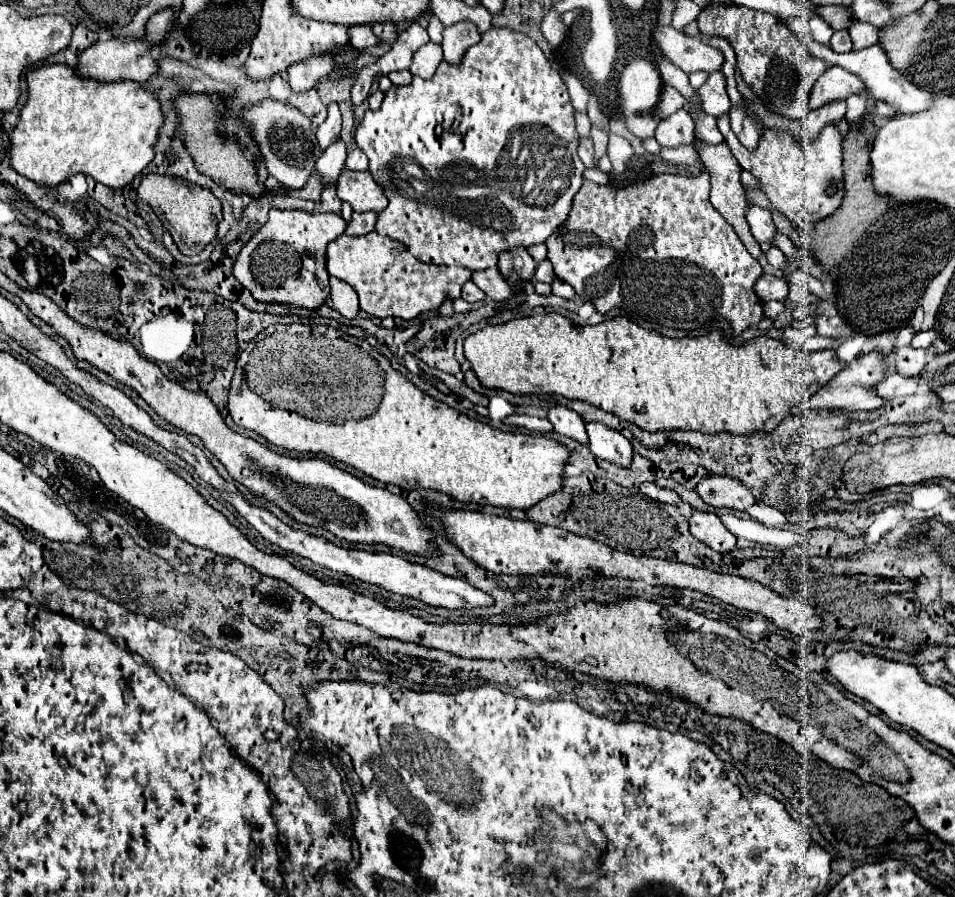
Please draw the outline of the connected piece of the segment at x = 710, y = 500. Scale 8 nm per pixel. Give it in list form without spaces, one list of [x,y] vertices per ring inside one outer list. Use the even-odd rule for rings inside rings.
[[[710,475],[702,479],[696,491],[710,507],[728,507],[734,511],[744,511],[756,503],[756,497],[740,481],[728,479],[726,475]]]

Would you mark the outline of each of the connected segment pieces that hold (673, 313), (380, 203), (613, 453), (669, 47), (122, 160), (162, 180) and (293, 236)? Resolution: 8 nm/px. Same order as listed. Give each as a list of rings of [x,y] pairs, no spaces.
[[[707,170],[696,177],[658,175],[628,187],[584,181],[574,195],[566,223],[546,239],[548,261],[556,277],[568,283],[582,301],[594,303],[602,315],[612,309],[622,309],[652,327],[684,331],[702,329],[708,321],[728,321],[732,335],[740,335],[762,319],[762,301],[754,293],[754,283],[762,275],[762,267],[746,251],[724,217],[712,207],[708,195],[710,175]]]
[[[346,171],[336,179],[336,193],[342,201],[350,203],[354,211],[376,211],[380,213],[388,199],[384,199],[384,193],[380,187],[376,187],[370,171]]]
[[[586,423],[586,431],[590,437],[590,451],[596,457],[620,467],[630,467],[632,445],[624,435],[604,427],[602,423]]]
[[[658,25],[654,31],[654,39],[658,41],[662,55],[684,73],[714,73],[724,63],[724,55],[718,49],[702,43],[696,37],[682,35],[672,25]]]
[[[42,65],[26,75],[28,101],[20,109],[18,125],[10,133],[10,165],[16,173],[38,185],[58,187],[68,181],[74,173],[90,175],[94,181],[122,189],[134,175],[146,169],[154,159],[154,143],[160,131],[162,113],[160,103],[136,81],[114,81],[114,83],[92,83],[76,79],[76,73],[68,65]]]
[[[146,175],[138,187],[138,197],[164,219],[164,227],[184,255],[200,253],[216,237],[216,227],[222,219],[222,205],[206,189],[170,175]]]
[[[270,209],[268,221],[252,235],[234,261],[232,275],[262,303],[284,303],[290,307],[318,309],[330,295],[328,273],[324,271],[326,245],[338,239],[346,221],[334,213],[304,213]]]

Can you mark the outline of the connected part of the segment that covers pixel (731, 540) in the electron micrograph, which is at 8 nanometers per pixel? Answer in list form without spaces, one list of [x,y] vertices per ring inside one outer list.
[[[694,511],[690,517],[690,533],[718,553],[730,553],[736,547],[736,537],[714,513]]]

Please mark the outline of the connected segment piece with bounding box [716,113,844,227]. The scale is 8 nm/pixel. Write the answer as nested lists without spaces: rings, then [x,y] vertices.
[[[726,113],[720,115],[716,121],[738,165],[758,179],[760,189],[768,197],[768,201],[792,223],[796,223],[798,227],[802,227],[802,221],[818,223],[820,219],[832,215],[836,207],[840,207],[844,197],[842,135],[836,127],[824,127],[820,139],[812,145],[804,145],[802,141],[794,143],[794,137],[782,129],[766,129],[756,151],[748,151],[732,133]]]

